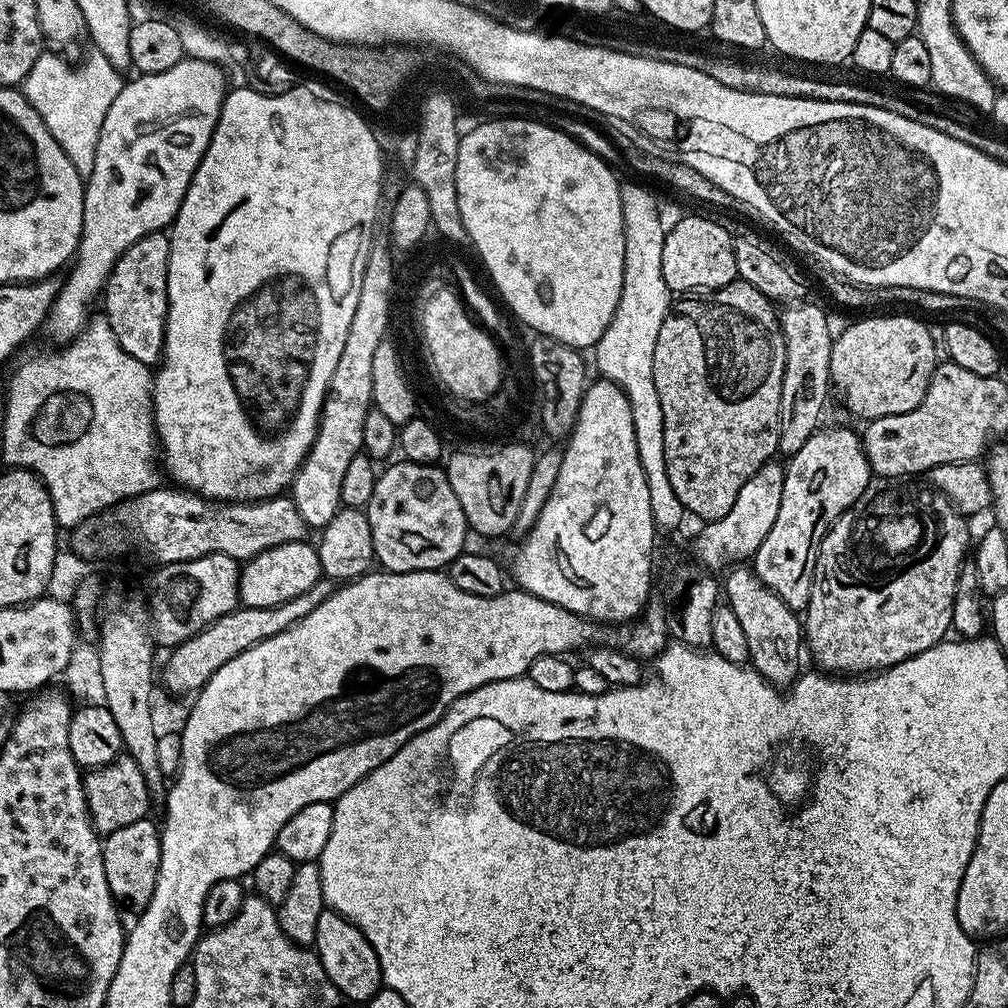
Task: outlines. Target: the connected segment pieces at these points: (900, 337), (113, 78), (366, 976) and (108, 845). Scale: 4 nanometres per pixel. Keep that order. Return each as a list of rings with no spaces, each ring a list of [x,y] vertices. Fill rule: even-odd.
[[[868,316],[865,320],[856,320],[844,333],[837,335],[832,341],[832,353],[830,354],[830,374],[832,375],[831,387],[838,395],[844,399],[844,404],[856,416],[861,416],[864,422],[869,420],[877,420],[878,418],[886,418],[894,414],[906,414],[910,410],[914,410],[914,406],[918,406],[922,402],[924,395],[928,393],[930,386],[930,378],[936,369],[937,360],[934,356],[934,343],[930,338],[930,330],[925,321],[915,320],[912,316]]]
[[[91,49],[90,54],[76,68],[67,59],[55,52],[45,51],[30,68],[20,86],[25,98],[34,106],[46,124],[46,130],[54,134],[54,142],[62,146],[66,158],[74,162],[81,178],[87,178],[94,170],[94,158],[98,154],[98,138],[102,134],[102,122],[106,122],[106,110],[110,102],[125,86],[123,73],[112,66],[100,51]]]
[[[325,910],[322,918],[318,918],[318,934],[314,945],[316,957],[322,962],[330,982],[340,991],[345,1001],[360,1000],[367,1002],[382,987],[380,979],[380,963],[378,954],[374,954],[374,946],[362,934],[358,926],[354,926],[342,914]]]
[[[145,818],[138,822],[130,822],[130,826],[122,826],[122,830],[114,830],[103,837],[104,869],[106,882],[110,886],[113,897],[121,905],[135,910],[143,910],[154,894],[154,886],[158,878],[160,865],[160,828]]]

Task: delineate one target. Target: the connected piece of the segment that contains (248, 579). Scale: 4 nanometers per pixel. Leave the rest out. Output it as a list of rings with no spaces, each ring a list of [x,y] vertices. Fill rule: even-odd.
[[[299,540],[262,550],[253,560],[247,561],[240,570],[240,604],[246,608],[278,606],[298,598],[298,594],[310,590],[314,582],[322,579],[320,559],[311,543]]]

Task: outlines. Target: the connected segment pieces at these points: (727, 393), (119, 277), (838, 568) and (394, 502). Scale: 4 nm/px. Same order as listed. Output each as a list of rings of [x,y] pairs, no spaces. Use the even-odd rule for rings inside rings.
[[[742,279],[705,291],[703,294],[692,294],[680,298],[673,303],[668,317],[662,322],[662,330],[658,330],[658,338],[654,342],[654,386],[658,386],[658,402],[662,402],[662,422],[664,423],[664,449],[666,450],[666,474],[670,477],[670,486],[674,486],[674,494],[678,494],[678,502],[682,502],[685,513],[701,516],[701,521],[711,522],[730,514],[730,506],[738,498],[738,490],[754,478],[754,474],[769,463],[778,452],[778,402],[782,402],[782,374],[786,366],[786,342],[780,329],[780,318],[773,301],[767,300],[759,290]]]
[[[167,231],[151,232],[138,238],[138,242],[129,246],[112,267],[102,293],[102,312],[108,317],[114,338],[118,338],[118,346],[122,346],[122,350],[126,350],[130,358],[138,358],[138,362],[149,366],[159,365],[164,355],[164,331],[168,317],[168,259],[171,249],[172,242]]]
[[[944,506],[940,516],[935,517],[934,535],[930,537],[930,555],[926,559],[917,562],[916,568],[904,572],[904,576],[900,576],[900,580],[895,580],[893,584],[883,581],[882,586],[862,586],[846,574],[842,549],[850,520],[847,515],[839,516],[818,546],[810,602],[802,613],[802,636],[806,641],[807,655],[809,652],[816,663],[813,665],[828,674],[868,674],[898,662],[906,662],[906,658],[914,658],[922,654],[922,650],[930,650],[945,639],[952,626],[954,594],[960,577],[960,565],[966,560],[964,551],[968,548],[968,524],[964,520],[967,519],[955,508]]]
[[[403,458],[397,461],[377,475],[374,494],[366,509],[379,567],[389,572],[447,569],[452,559],[465,551],[464,539],[470,536],[462,502],[458,502],[458,494],[454,494],[454,486],[450,486],[443,467]]]

